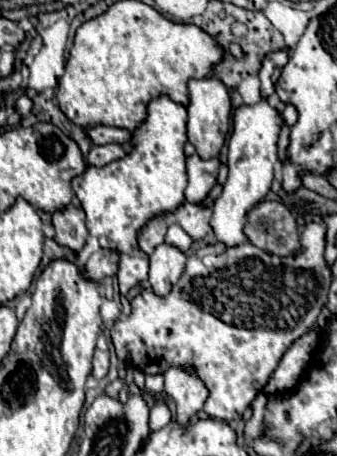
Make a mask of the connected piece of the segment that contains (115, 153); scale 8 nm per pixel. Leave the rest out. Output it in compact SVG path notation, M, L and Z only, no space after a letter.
M109 143L109 145L93 145L87 159L91 165L105 165L105 163L111 163L115 159L121 159L125 155L125 151L121 149L121 145L117 143Z

